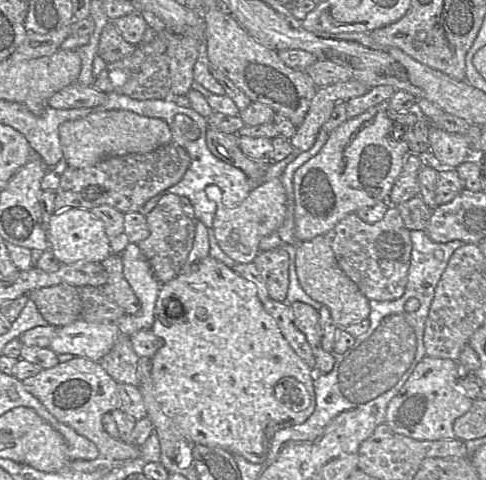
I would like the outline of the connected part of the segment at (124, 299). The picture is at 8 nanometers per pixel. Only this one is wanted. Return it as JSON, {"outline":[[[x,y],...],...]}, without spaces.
{"outline":[[[111,254],[101,262],[107,273],[107,281],[99,286],[101,293],[124,309],[126,314],[135,314],[140,301],[123,275],[121,255]]]}

